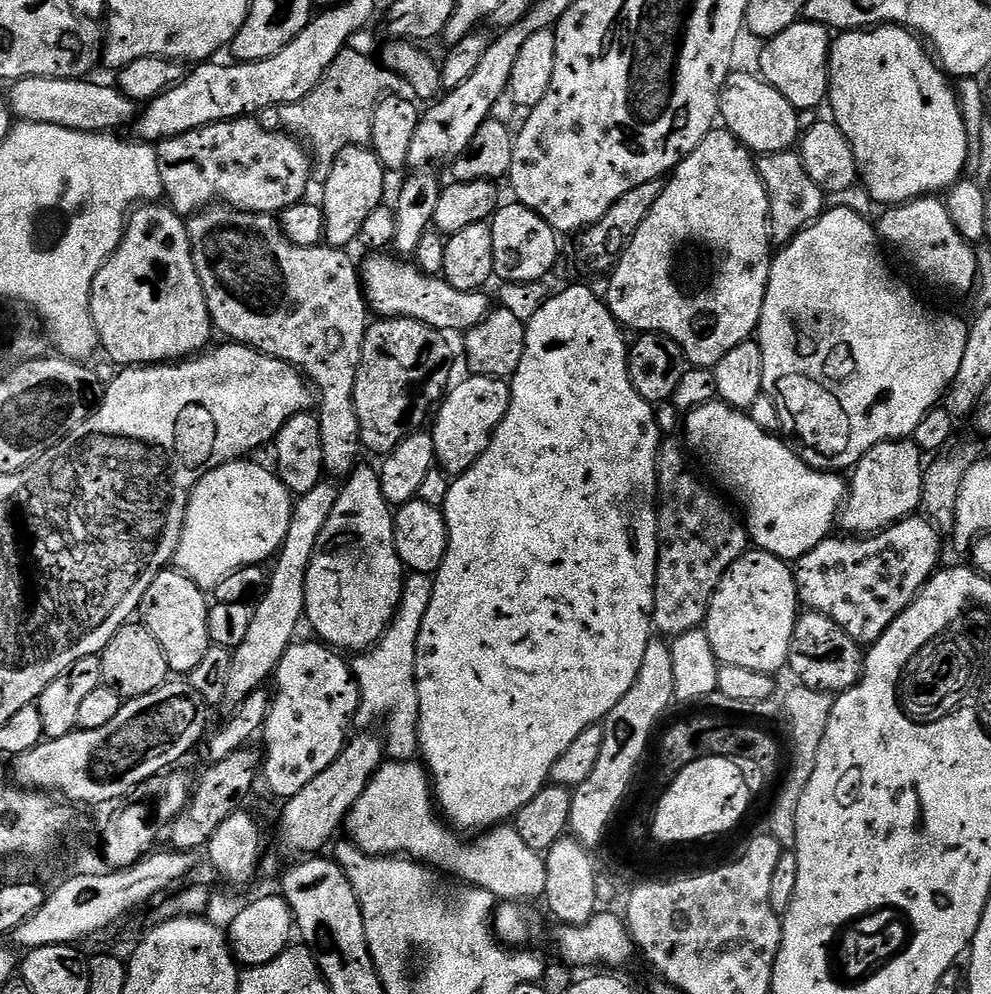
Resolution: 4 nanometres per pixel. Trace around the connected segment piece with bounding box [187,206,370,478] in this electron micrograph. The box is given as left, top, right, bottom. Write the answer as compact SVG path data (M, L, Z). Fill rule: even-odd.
M209 206L197 211L187 225L194 266L206 294L206 306L215 331L219 335L221 332L229 341L246 344L279 360L287 360L300 369L318 392L320 387L318 415L324 471L332 478L351 476L361 463L362 445L360 423L354 406L354 386L356 371L360 369L364 335L370 323L370 309L358 264L347 256L349 253L343 248L294 246L294 242L284 237L279 219L267 212L240 212L227 206Z

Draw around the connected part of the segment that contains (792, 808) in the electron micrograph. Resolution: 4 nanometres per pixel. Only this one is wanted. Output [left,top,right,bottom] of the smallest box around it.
[767,686,834,850]

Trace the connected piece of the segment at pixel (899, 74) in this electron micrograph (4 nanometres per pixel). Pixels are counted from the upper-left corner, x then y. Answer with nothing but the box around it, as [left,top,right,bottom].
[828,26,969,205]

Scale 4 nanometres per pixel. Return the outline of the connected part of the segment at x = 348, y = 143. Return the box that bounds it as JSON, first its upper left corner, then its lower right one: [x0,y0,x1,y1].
[278,46,408,166]

